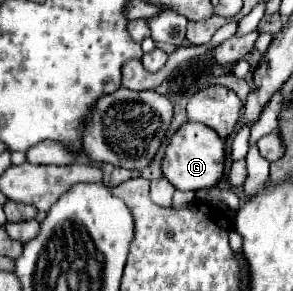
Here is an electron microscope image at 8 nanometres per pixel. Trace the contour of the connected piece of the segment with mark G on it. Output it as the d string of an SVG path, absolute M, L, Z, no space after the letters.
M185 122L175 130L171 136L171 142L167 144L165 158L161 162L163 176L177 188L177 190L201 190L201 188L213 188L221 176L223 176L223 160L225 160L225 144L217 136L215 130L211 130L205 124Z

